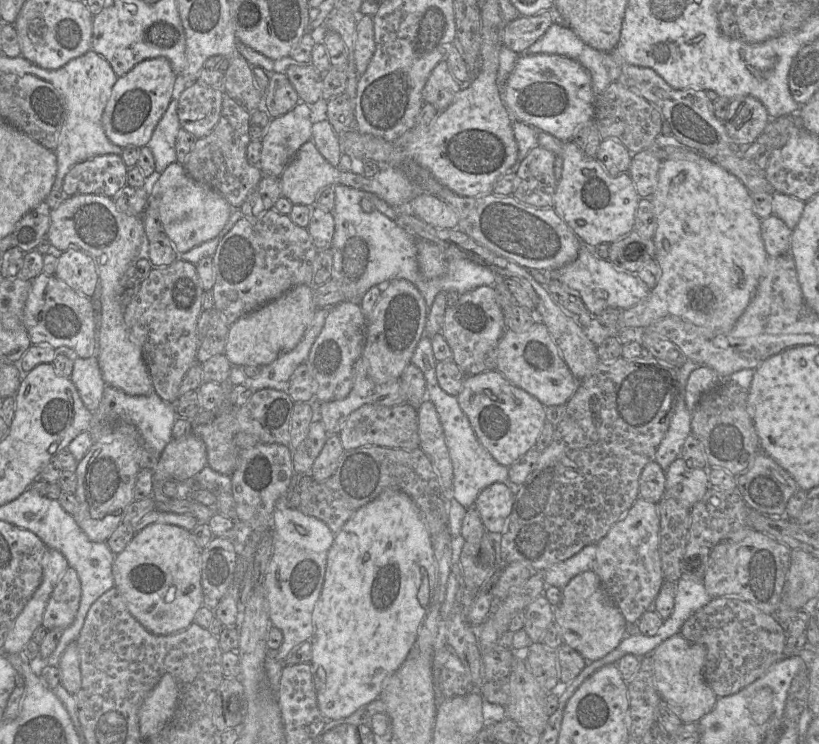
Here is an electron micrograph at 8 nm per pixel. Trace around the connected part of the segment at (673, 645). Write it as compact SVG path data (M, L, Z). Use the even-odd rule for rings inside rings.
M678 633L663 641L650 655L656 689L684 724L698 722L712 711L718 697L703 675L707 655L704 645L690 642Z

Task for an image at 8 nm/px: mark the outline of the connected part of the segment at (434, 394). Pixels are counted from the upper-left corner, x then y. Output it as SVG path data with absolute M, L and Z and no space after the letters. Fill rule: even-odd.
M423 335L411 357L411 363L423 373L426 383L426 399L435 406L445 437L453 468L452 495L466 509L474 506L478 494L494 483L510 483L508 467L499 464L483 447L475 435L470 422L459 406L456 396L443 391L437 381L431 339Z

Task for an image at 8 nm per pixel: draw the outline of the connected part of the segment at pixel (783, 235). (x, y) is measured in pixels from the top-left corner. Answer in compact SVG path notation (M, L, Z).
M775 215L761 219L761 237L767 255L778 257L788 254L790 252L792 231Z

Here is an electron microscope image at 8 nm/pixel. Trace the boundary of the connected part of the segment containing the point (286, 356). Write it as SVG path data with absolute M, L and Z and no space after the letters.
M318 308L297 346L279 356L271 364L261 367L257 377L249 378L241 367L232 366L228 384L230 386L243 385L253 392L270 388L287 393L289 379L300 364L306 363L310 349L323 328L327 313L328 308Z

